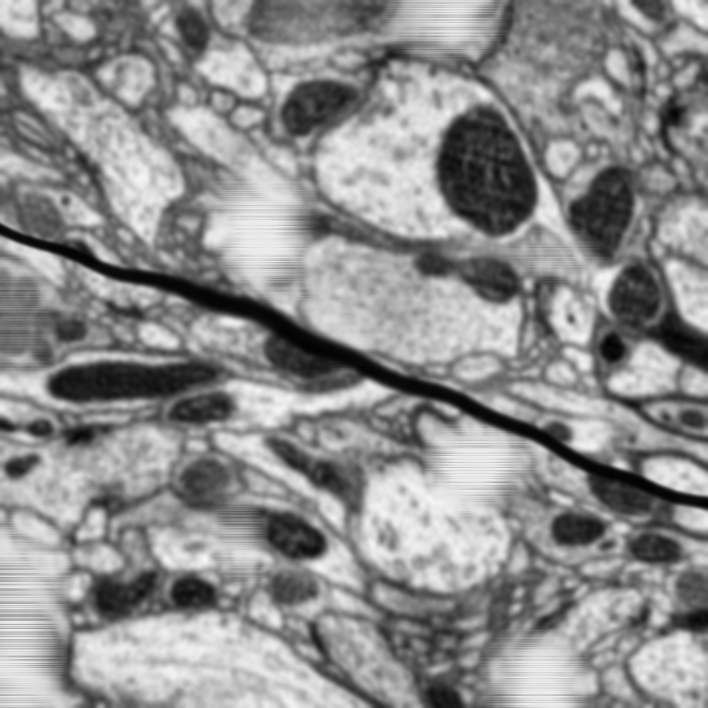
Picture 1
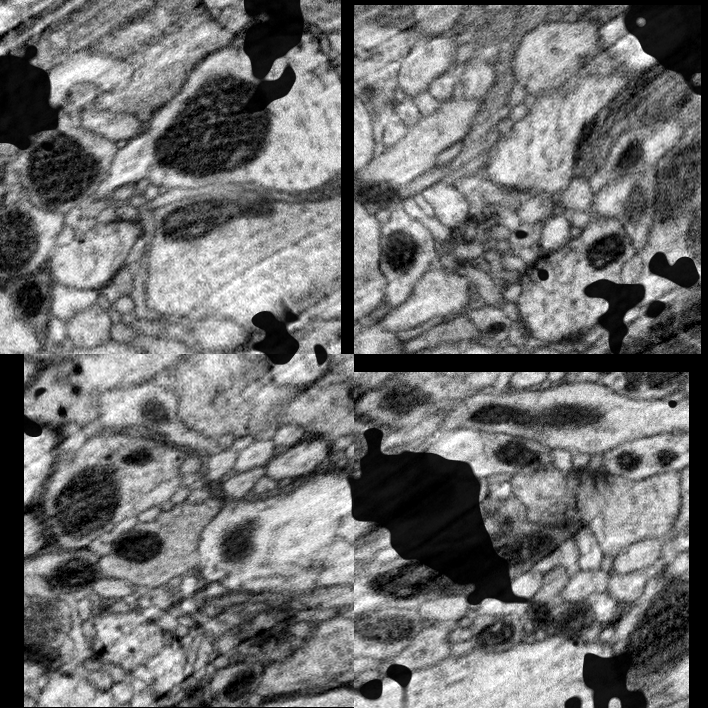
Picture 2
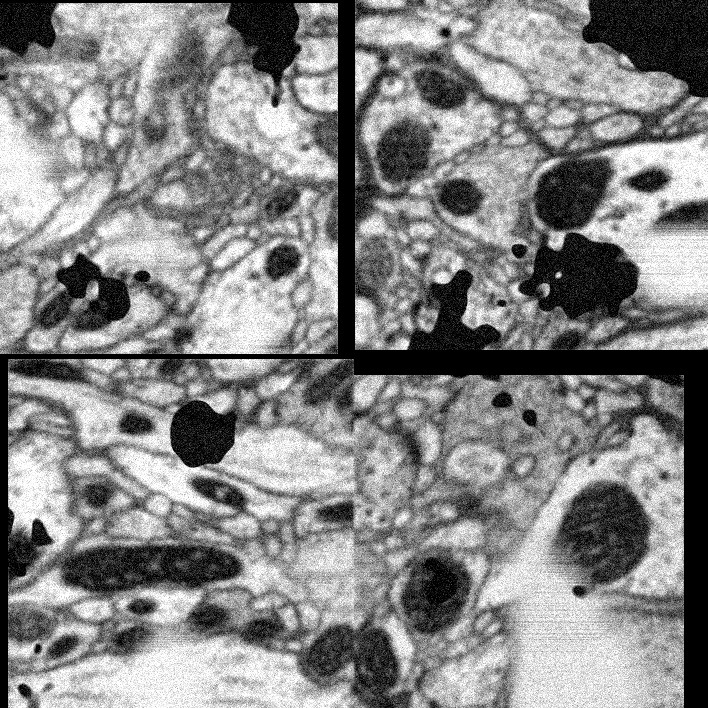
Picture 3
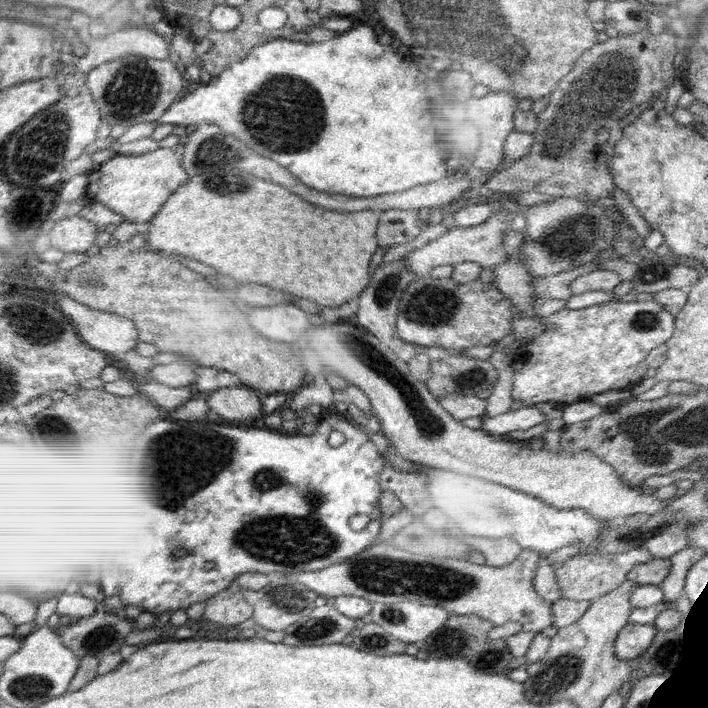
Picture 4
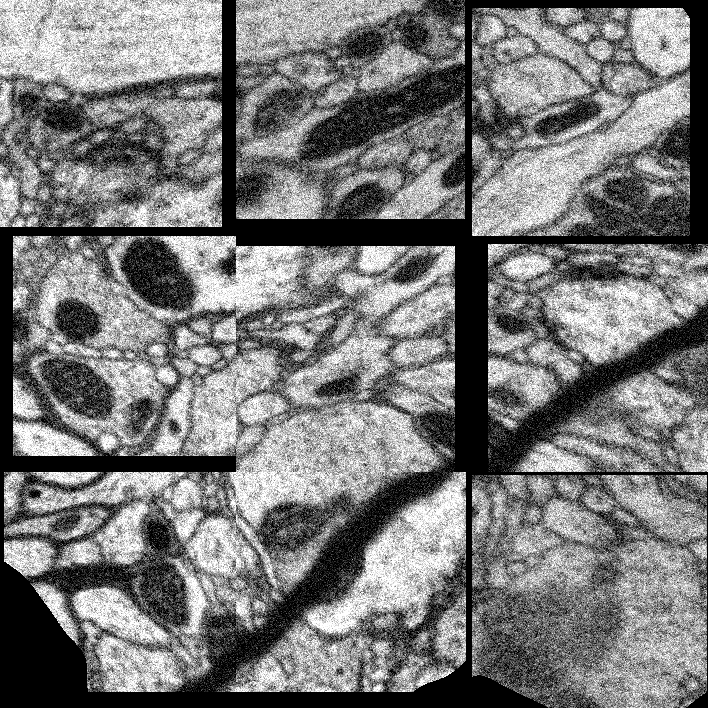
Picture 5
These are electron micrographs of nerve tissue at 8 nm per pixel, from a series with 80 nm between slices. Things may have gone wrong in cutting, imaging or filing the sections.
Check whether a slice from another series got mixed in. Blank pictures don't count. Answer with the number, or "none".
none

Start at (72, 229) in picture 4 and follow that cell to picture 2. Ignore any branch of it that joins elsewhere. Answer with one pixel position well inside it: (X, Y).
(93, 327)

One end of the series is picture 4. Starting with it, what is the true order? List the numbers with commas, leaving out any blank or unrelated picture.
4, 3, 5, 2, 1

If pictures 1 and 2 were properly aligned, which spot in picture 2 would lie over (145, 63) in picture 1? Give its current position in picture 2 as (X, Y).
(524, 38)

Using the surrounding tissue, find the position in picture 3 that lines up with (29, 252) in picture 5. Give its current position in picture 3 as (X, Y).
(469, 260)

